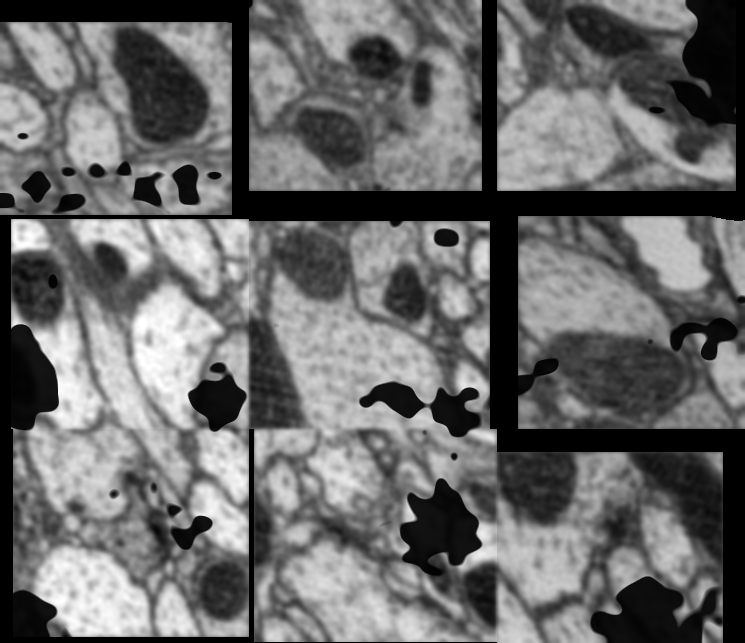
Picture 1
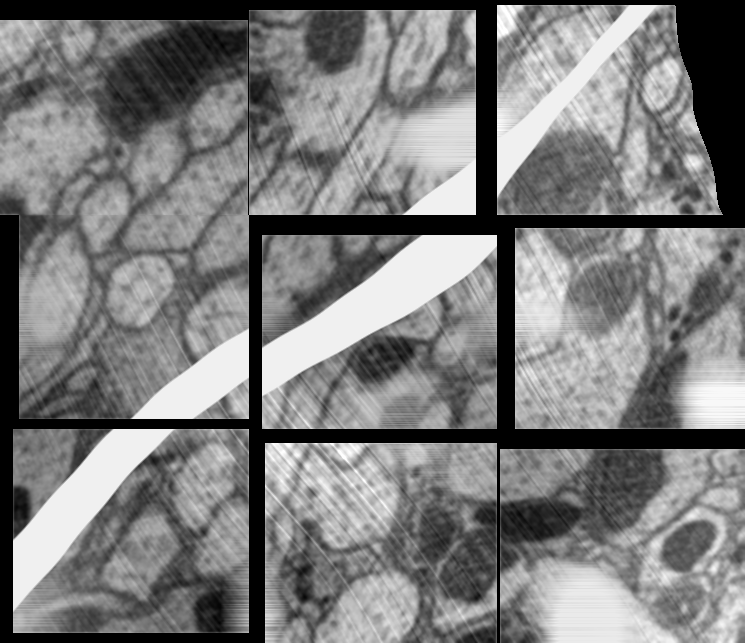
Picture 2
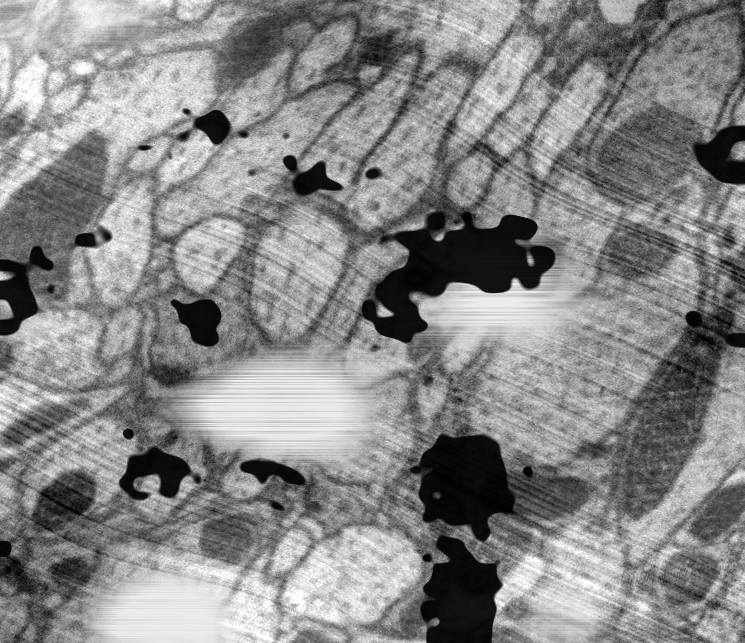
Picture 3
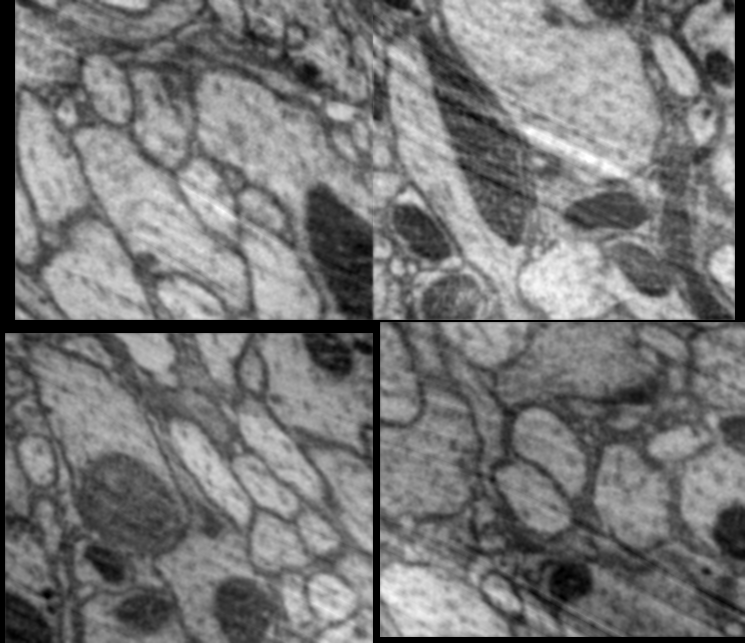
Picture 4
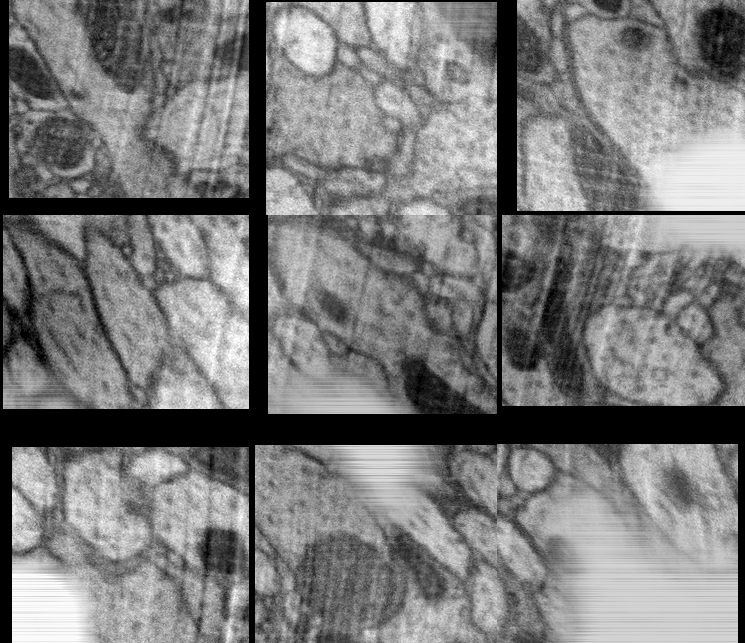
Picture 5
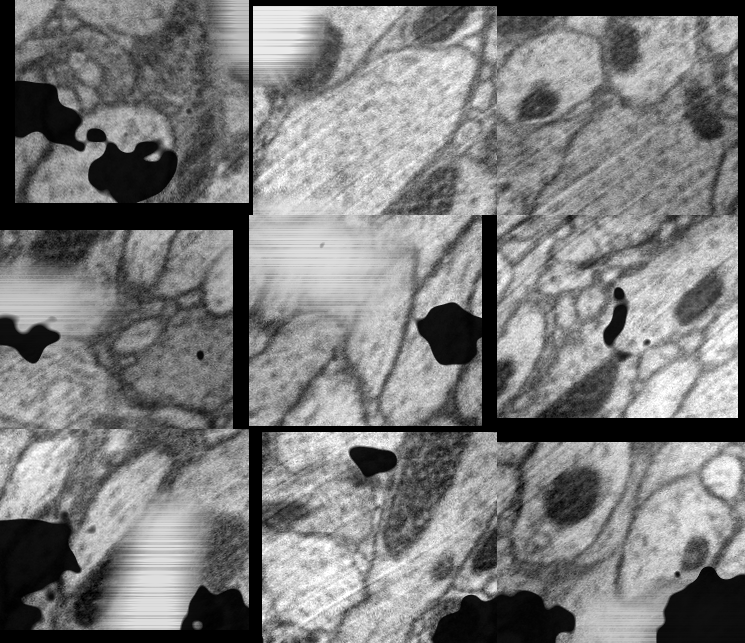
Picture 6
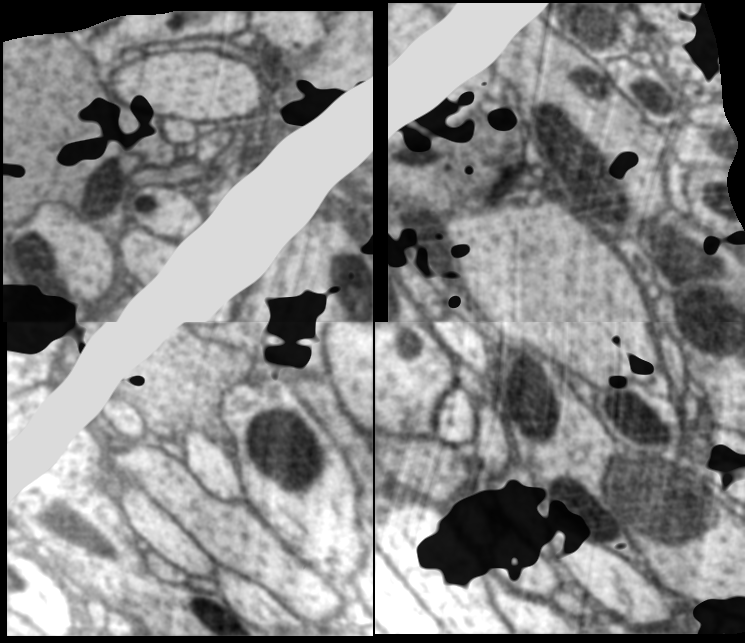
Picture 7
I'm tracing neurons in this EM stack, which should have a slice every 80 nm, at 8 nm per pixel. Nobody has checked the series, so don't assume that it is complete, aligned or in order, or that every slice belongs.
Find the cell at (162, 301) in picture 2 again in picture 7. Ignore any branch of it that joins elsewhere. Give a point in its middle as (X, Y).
(218, 474)

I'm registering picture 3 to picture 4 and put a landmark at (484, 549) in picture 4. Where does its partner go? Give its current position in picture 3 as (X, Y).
(306, 504)

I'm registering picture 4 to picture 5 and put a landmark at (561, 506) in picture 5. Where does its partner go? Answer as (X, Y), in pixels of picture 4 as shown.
(727, 10)

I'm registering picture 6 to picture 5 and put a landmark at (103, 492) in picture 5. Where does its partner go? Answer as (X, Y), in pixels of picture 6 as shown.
(655, 42)

